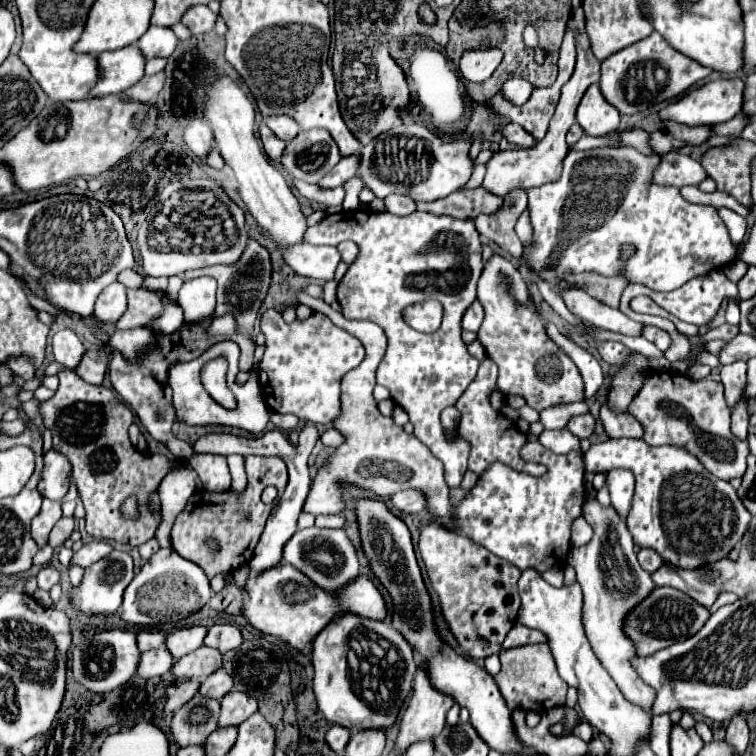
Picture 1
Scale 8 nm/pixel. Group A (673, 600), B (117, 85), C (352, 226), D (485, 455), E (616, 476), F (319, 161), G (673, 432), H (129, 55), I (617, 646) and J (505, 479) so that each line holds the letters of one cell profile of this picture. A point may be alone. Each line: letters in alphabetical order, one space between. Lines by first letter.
A
B H
C
D
E
F
G
I
J

